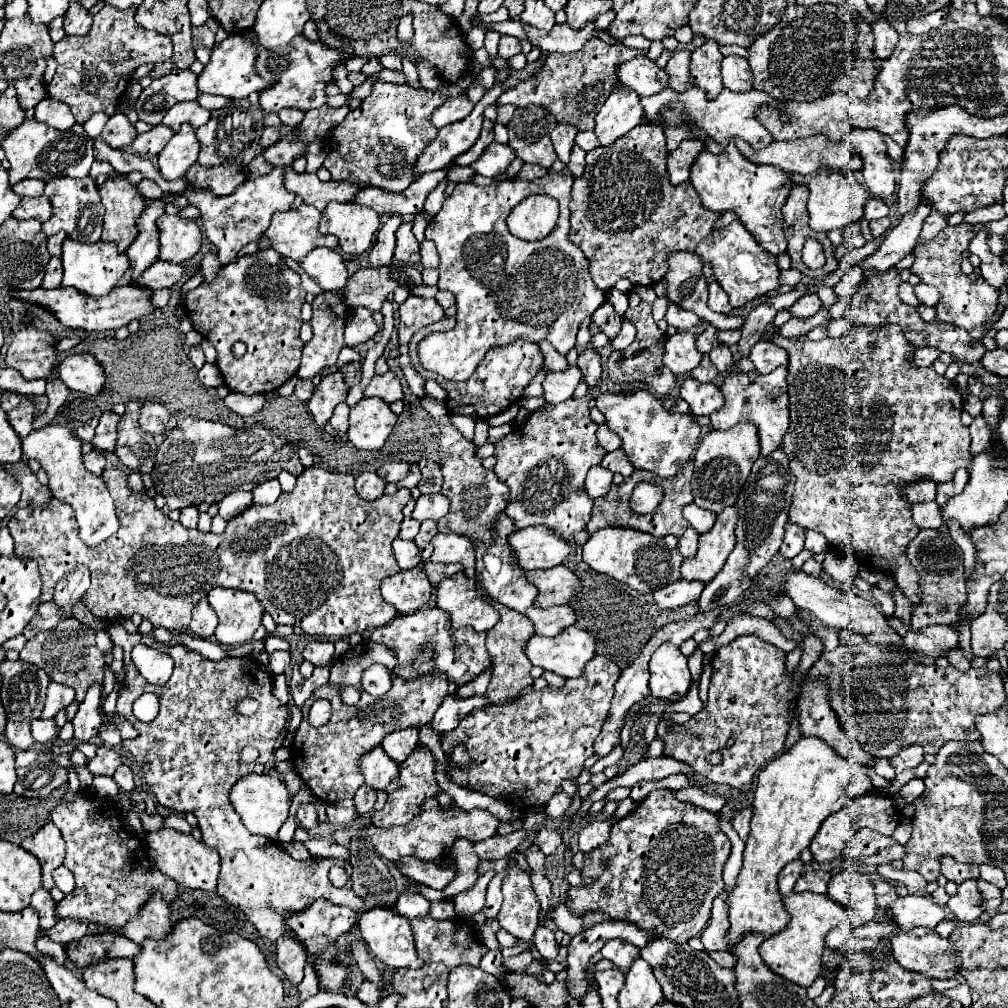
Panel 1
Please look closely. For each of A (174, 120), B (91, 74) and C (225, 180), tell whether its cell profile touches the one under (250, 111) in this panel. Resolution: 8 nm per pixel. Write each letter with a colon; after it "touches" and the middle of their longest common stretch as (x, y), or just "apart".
A: touches (206, 121)
B: apart
C: touches (221, 163)

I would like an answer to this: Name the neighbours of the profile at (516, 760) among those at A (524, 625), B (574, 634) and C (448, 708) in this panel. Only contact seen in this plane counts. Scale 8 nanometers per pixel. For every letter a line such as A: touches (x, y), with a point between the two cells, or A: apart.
A: touches (510, 699)
B: touches (583, 669)
C: touches (464, 717)

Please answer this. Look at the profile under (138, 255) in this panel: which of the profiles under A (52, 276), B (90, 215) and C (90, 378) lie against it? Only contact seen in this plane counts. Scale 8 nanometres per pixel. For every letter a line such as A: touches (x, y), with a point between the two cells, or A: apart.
A: apart
B: apart
C: apart

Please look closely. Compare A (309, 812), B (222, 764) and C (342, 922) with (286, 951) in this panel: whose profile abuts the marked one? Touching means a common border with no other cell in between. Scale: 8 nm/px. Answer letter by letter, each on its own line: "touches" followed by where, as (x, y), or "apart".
A: apart
B: touches (287, 935)
C: touches (304, 947)

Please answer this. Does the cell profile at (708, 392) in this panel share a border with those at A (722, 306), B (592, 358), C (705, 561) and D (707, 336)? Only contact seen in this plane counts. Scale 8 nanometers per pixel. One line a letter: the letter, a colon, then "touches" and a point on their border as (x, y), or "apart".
A: apart
B: apart
C: apart
D: apart

